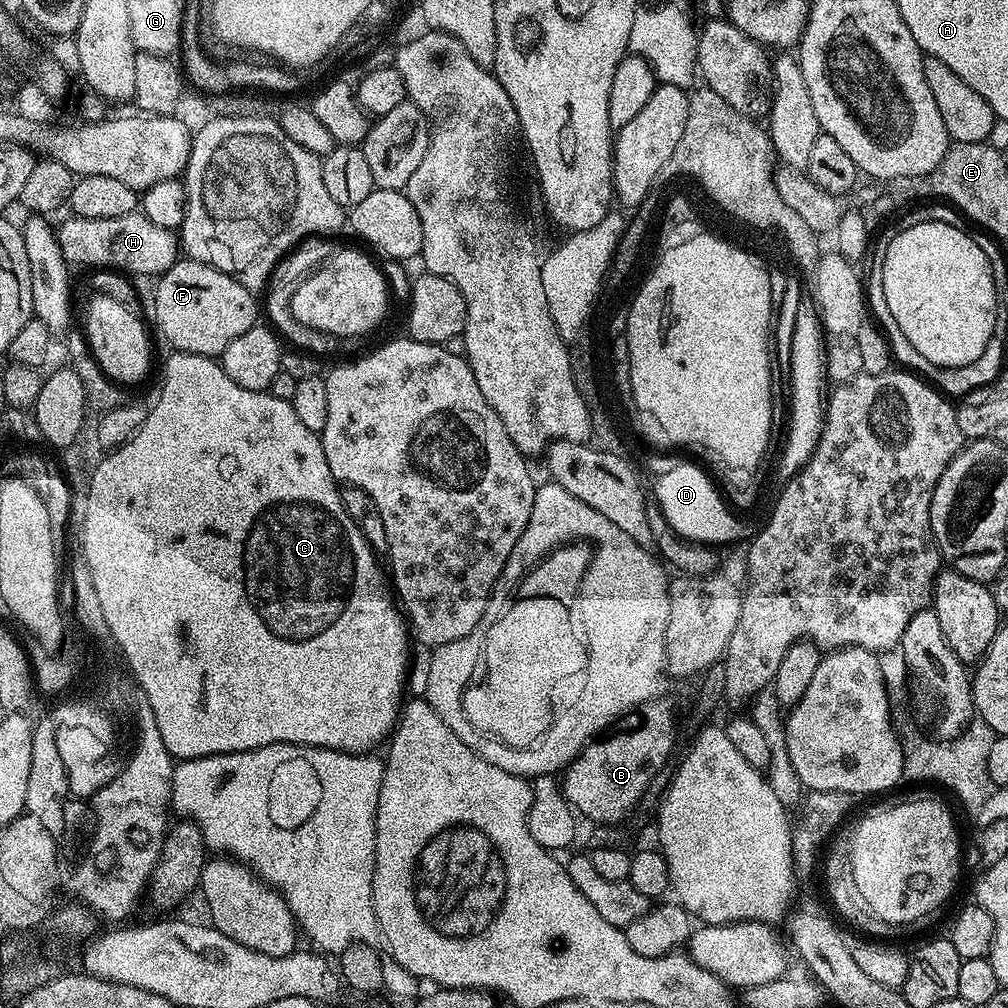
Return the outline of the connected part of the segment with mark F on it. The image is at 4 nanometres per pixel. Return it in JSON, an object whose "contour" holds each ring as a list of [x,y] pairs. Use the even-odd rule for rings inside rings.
{"contour":[[[187,258],[177,259],[155,284],[156,324],[177,352],[219,357],[238,334],[246,334],[246,330],[258,323],[254,293],[208,264]]]}

